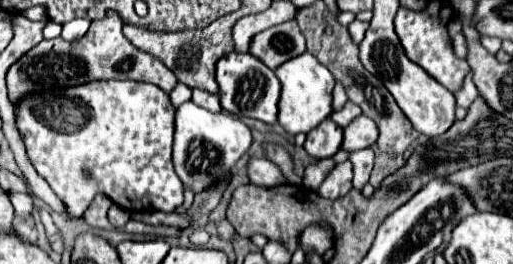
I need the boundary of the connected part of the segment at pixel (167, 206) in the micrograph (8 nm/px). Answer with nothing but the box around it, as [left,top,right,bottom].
[19,81,183,217]

